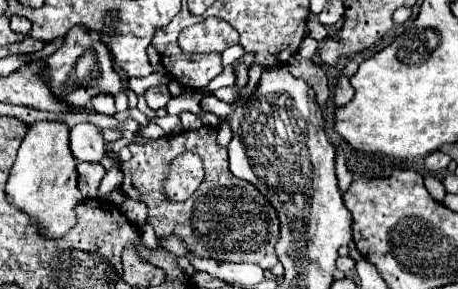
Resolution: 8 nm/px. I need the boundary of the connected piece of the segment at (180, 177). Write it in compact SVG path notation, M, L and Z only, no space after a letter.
M185 151L179 157L175 157L163 181L163 193L167 201L175 201L175 203L187 201L201 185L203 175L205 171L203 171L203 163L199 155Z

